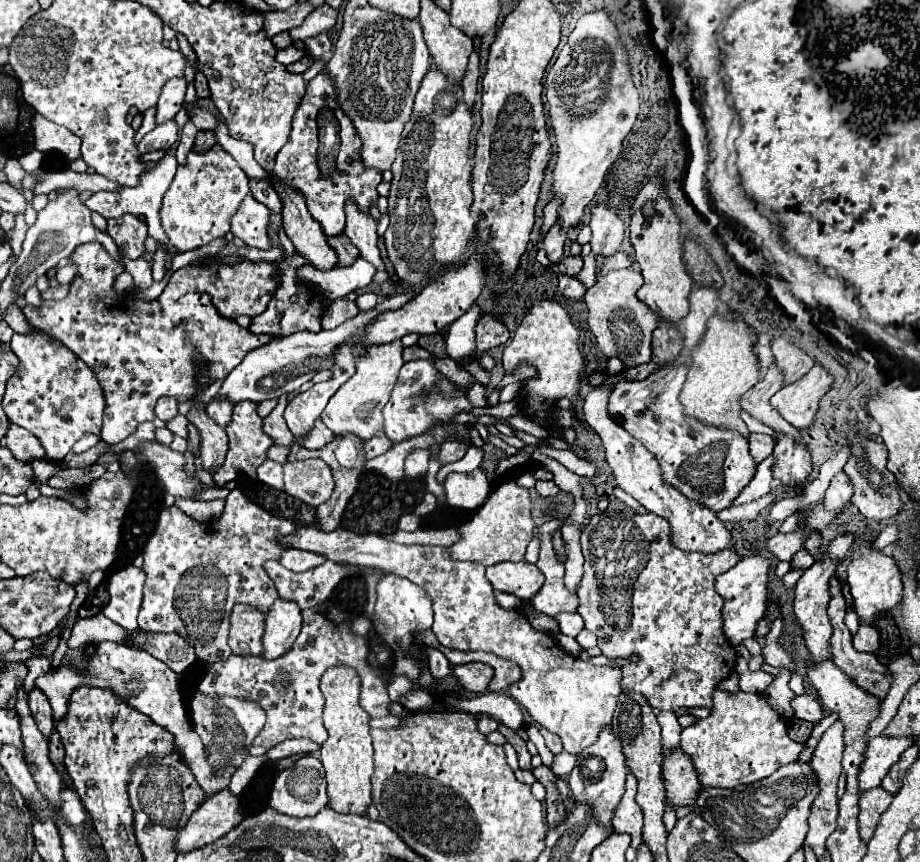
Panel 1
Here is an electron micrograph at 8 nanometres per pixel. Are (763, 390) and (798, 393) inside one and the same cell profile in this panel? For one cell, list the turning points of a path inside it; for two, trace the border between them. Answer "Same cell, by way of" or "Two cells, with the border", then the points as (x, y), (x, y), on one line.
Two cells, with the border (783, 386), (771, 398), (772, 407), (790, 425), (801, 430)

